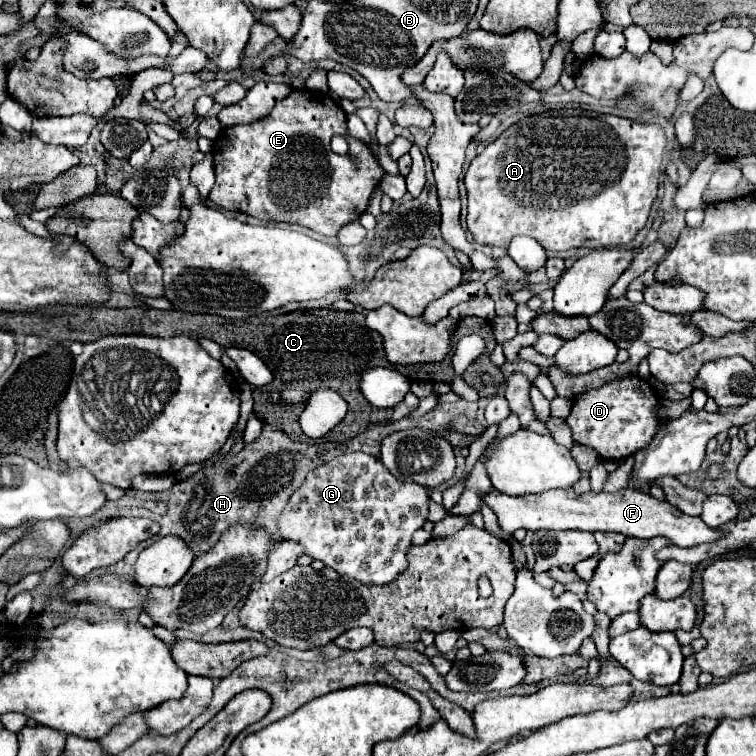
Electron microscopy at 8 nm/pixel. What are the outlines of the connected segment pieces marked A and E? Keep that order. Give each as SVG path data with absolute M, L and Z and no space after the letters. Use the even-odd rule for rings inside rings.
M547 110L523 118L471 162L465 174L469 194L467 228L477 244L501 248L507 248L511 238L519 234L539 240L547 252L623 246L631 242L647 222L651 204L657 198L659 166L663 152L667 152L665 146L667 140L659 126L637 124L619 116L591 118L581 110Z
M293 90L267 116L263 116L253 124L223 128L213 144L213 160L217 174L217 182L209 192L209 200L213 204L225 210L245 212L259 220L299 224L323 236L337 236L341 226L357 220L367 210L371 194L383 176L383 168L379 166L371 148L365 142L347 134L347 116L343 108L335 100L331 100L329 94L313 90ZM337 134L347 136L349 152L345 156L333 154L329 148L331 138ZM305 156L317 158L313 170L305 168Z

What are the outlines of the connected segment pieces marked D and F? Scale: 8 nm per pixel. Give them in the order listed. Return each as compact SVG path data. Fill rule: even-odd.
M639 376L619 378L603 384L601 388L591 388L575 396L571 414L565 422L573 430L577 444L593 448L601 460L621 460L649 446L653 436L659 432L661 420L657 414L657 404L659 394L649 382Z
M573 488L565 490L553 490L543 492L539 496L535 494L521 494L521 496L509 496L501 494L497 490L491 490L483 496L483 504L489 506L497 518L499 526L505 534L513 534L517 528L525 530L587 530L587 532L621 532L625 536L635 538L655 538L663 536L675 546L695 546L703 542L717 540L721 536L719 530L709 528L699 516L687 516L669 502L659 502L651 494L641 490L621 490L621 492L585 492L575 494Z

